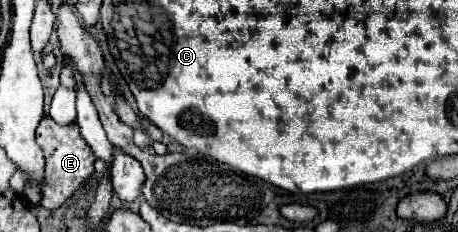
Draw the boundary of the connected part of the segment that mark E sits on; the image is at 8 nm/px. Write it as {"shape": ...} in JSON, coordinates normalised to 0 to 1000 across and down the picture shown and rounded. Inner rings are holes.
{"shape":[[[96,500],[87,517],[83,552],[79,552],[79,603],[83,603],[83,629],[96,655],[96,681],[100,681],[96,767],[92,767],[92,793],[87,793],[92,888],[105,897],[105,905],[122,905],[122,897],[140,888],[162,836],[192,806],[192,784],[207,741],[205,698],[210,677],[179,595],[179,578],[170,569],[166,526],[148,534],[148,543],[131,543],[109,500]]]}

